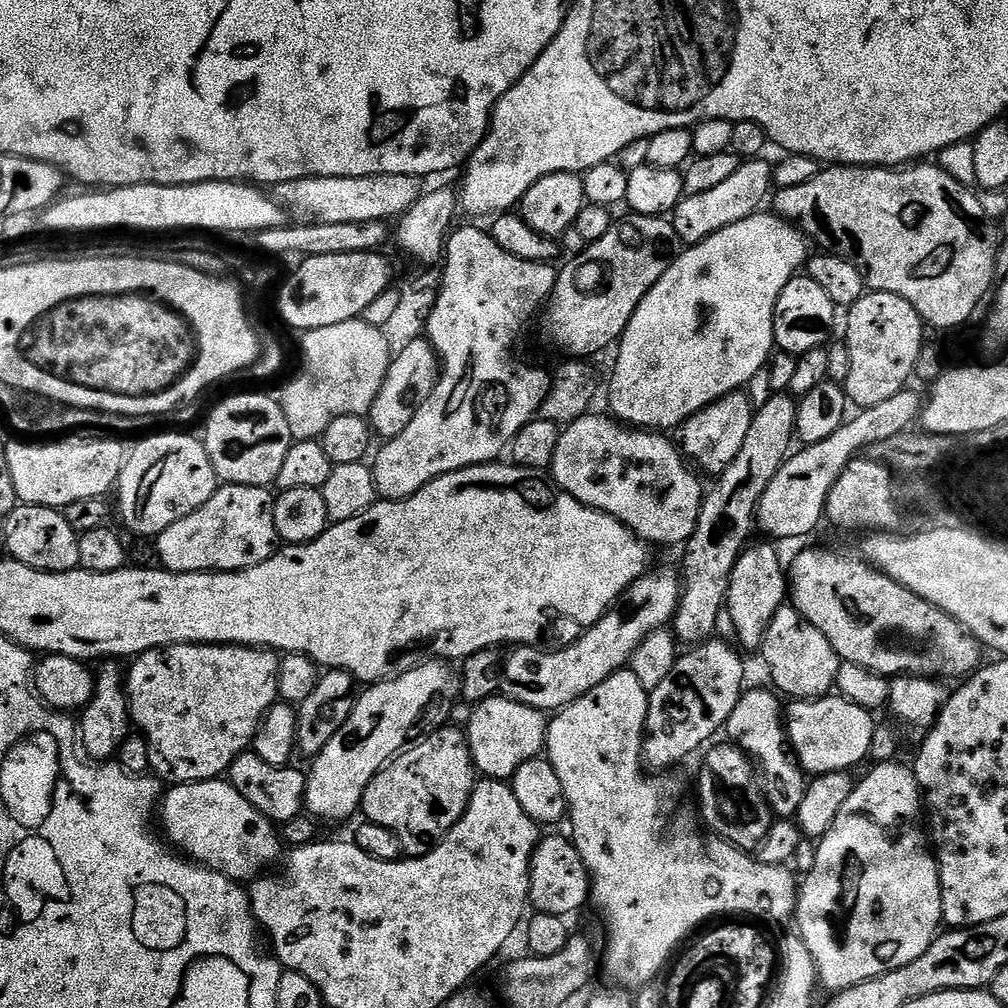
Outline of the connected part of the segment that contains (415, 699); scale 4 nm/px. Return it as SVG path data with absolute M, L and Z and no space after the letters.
M429 659L429 664L409 667L407 670L385 678L378 684L369 684L356 697L356 705L346 718L342 730L326 742L326 746L311 761L312 772L307 773L308 785L304 795L307 815L317 821L348 820L361 811L366 786L389 762L400 755L413 742L419 741L433 729L443 728L449 723L452 708L458 703L458 676L451 672L447 663L439 659Z

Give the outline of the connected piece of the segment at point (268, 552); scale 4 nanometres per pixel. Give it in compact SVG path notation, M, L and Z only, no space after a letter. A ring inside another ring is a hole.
M224 484L194 514L186 514L174 526L155 537L159 567L165 572L242 572L266 562L278 551L274 526L276 501L267 487Z

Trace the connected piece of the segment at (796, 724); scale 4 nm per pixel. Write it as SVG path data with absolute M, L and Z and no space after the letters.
M839 694L821 696L819 700L798 700L789 705L786 739L805 773L821 776L827 772L848 772L855 764L869 759L870 742L877 726L873 713Z

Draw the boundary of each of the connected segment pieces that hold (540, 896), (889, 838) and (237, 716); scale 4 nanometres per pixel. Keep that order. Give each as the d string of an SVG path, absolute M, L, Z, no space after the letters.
M545 835L540 845L534 850L530 862L530 890L528 891L529 905L536 912L542 914L554 914L565 918L579 910L583 904L587 905L592 891L592 882L588 874L588 868L582 862L576 845L567 835Z
M899 762L877 763L873 772L864 781L853 787L850 798L846 798L846 806L838 810L838 818L834 818L834 826L830 826L828 833L820 837L816 848L816 861L808 872L808 877L802 880L796 897L796 915L794 925L798 931L798 939L810 950L814 958L814 966L821 989L829 988L829 993L835 994L846 990L850 986L858 986L875 976L886 974L890 970L898 970L914 958L918 958L932 945L942 928L944 915L942 914L942 890L940 889L940 869L936 867L936 858L930 847L929 837L926 835L925 825L922 823L922 789L916 781L916 773Z
M169 644L167 648L152 648L149 652L141 652L131 661L132 669L126 672L126 689L128 695L131 723L144 731L148 739L148 760L152 763L151 771L161 781L172 779L176 784L193 784L203 780L214 780L223 777L228 767L253 747L256 731L260 729L260 721L268 715L278 703L280 691L278 690L278 670L280 669L280 656L275 651L266 648L250 648L246 644Z

